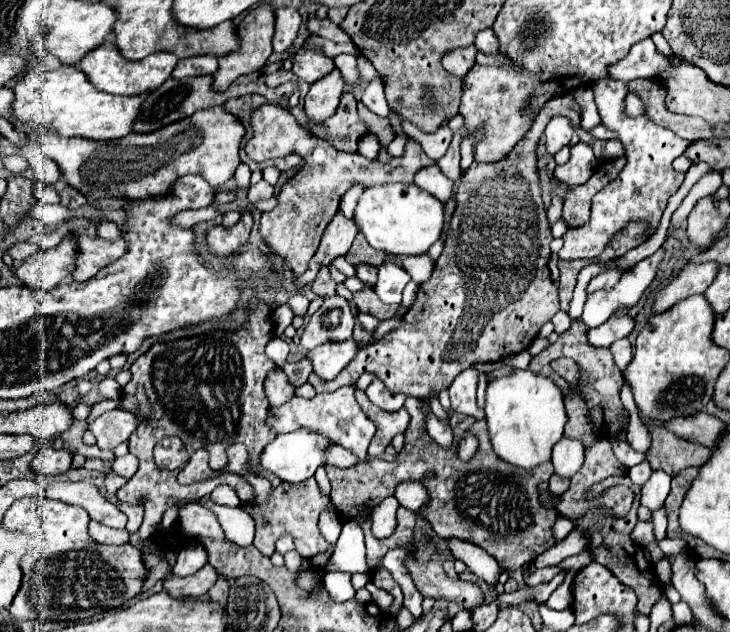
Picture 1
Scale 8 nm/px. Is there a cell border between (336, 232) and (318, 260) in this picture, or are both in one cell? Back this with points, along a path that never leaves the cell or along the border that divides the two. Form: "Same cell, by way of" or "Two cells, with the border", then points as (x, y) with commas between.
Same cell, by way of (323, 247)

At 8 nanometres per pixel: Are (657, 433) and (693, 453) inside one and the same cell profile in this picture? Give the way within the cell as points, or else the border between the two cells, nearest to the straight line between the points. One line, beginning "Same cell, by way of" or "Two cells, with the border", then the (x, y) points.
Same cell, by way of (675, 445)

